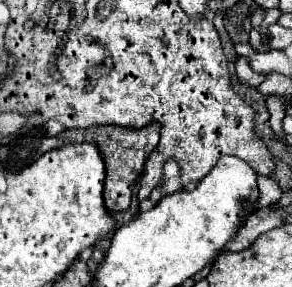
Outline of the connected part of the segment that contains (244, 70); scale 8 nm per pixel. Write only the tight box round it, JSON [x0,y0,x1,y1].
[235,57,267,87]

